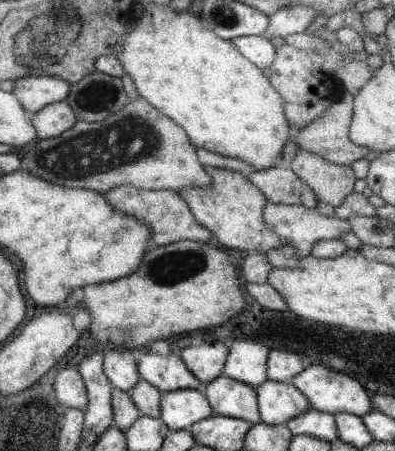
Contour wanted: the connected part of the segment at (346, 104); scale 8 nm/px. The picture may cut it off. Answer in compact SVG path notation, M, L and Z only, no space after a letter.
M343 92L343 95L320 118L313 120L313 122L299 130L294 130L293 133L295 133L297 145L300 147L299 150L307 150L332 162L332 164L343 166L350 166L353 161L371 155L367 148L362 148L349 139L349 126L353 117L352 98L352 94Z

